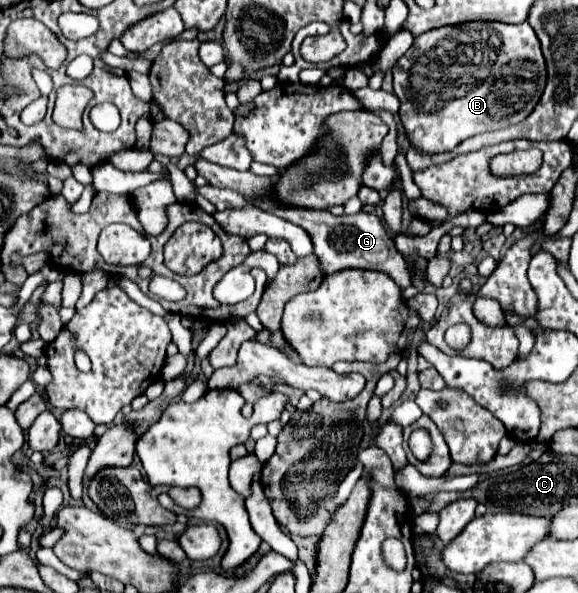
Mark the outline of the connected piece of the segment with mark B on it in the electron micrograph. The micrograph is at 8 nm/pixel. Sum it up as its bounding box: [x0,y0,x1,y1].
[393,21,545,155]

